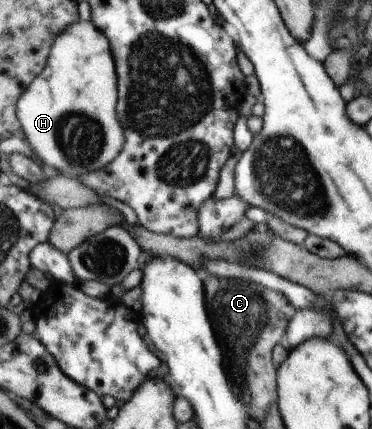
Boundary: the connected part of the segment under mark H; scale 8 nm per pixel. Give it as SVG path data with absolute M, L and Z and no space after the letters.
M92 20L70 24L56 38L47 66L16 103L22 137L42 165L80 179L119 156L127 137L116 118L117 82L108 38Z

